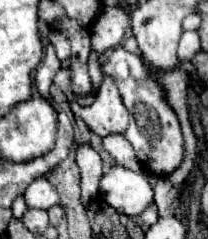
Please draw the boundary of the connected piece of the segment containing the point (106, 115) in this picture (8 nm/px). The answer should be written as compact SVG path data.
M103 76L103 84L97 92L97 98L91 106L83 108L76 101L69 101L72 112L83 118L83 122L99 134L101 138L109 134L123 134L129 124L129 112L121 102L121 96L113 84L113 80L107 80Z

